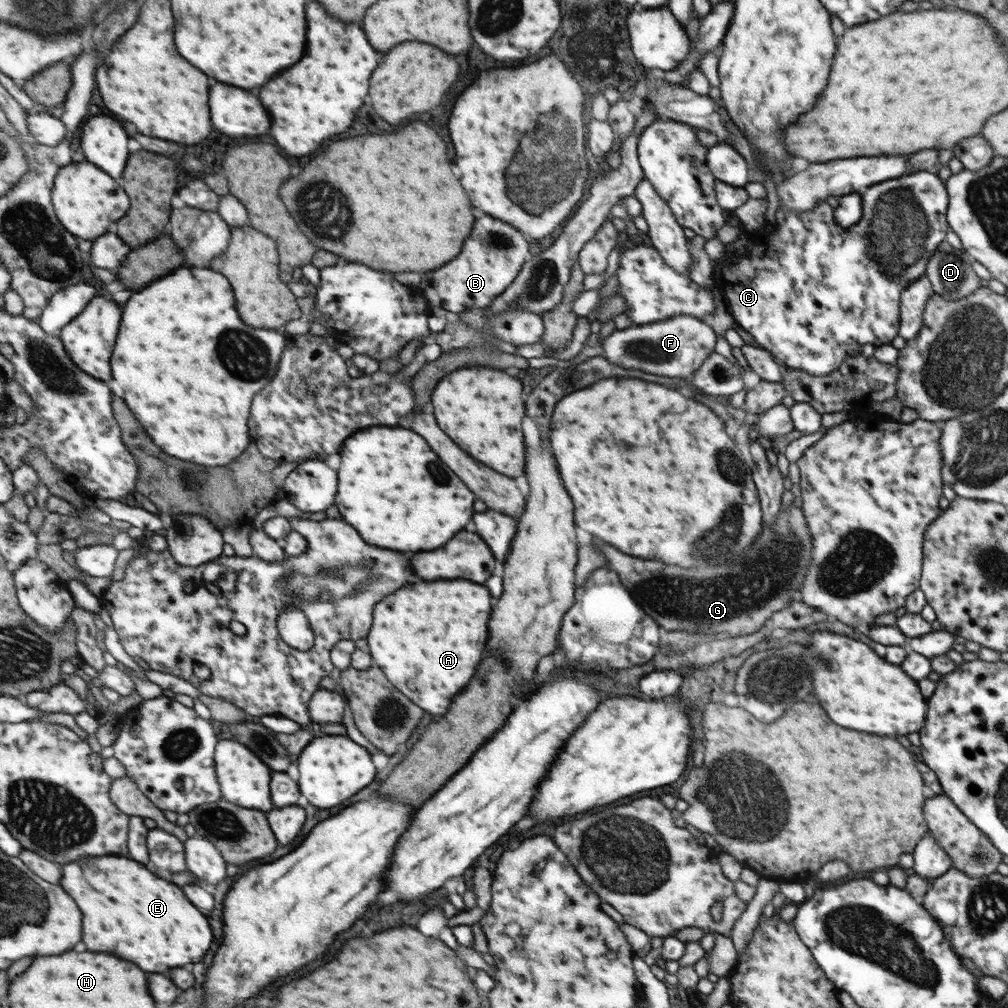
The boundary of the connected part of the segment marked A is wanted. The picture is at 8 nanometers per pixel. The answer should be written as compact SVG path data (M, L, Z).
M435 580L417 582L399 588L397 592L385 596L372 610L372 626L368 635L367 650L373 664L377 665L387 680L397 684L400 692L412 700L413 704L424 709L429 715L443 716L448 711L451 696L461 692L467 680L473 676L475 666L481 660L483 644L487 638L489 620L489 592L469 580Z

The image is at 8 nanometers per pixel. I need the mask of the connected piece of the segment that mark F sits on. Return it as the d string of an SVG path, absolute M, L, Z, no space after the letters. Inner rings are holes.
M677 315L649 326L632 324L623 330L615 329L603 340L603 344L600 344L600 356L621 368L690 380L692 372L713 352L715 342L716 336L707 324L692 316Z

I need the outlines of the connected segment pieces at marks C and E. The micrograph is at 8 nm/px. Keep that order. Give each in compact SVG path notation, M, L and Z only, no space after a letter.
M917 170L915 174L909 172L909 176L898 176L897 178L890 178L889 180L872 184L861 194L860 200L861 219L847 229L835 225L832 214L833 209L826 204L825 200L815 202L815 207L805 213L793 213L778 209L774 214L773 226L766 225L762 231L748 234L752 243L749 253L745 253L739 259L724 255L721 262L714 264L712 267L714 284L711 289L717 289L724 296L728 312L734 322L751 336L757 346L769 351L779 363L788 369L797 369L810 374L812 377L828 375L838 368L845 355L860 353L863 344L873 344L873 346L891 344L893 338L898 336L901 290L910 282L924 276L928 259L931 258L937 245L945 240L946 232L949 230L945 218L946 208L948 207L947 185L945 185L943 179L926 170Z
M89 856L67 864L61 884L85 912L87 948L113 952L139 964L145 972L167 972L169 968L199 962L215 940L207 916L189 902L183 888L157 878L137 860Z

